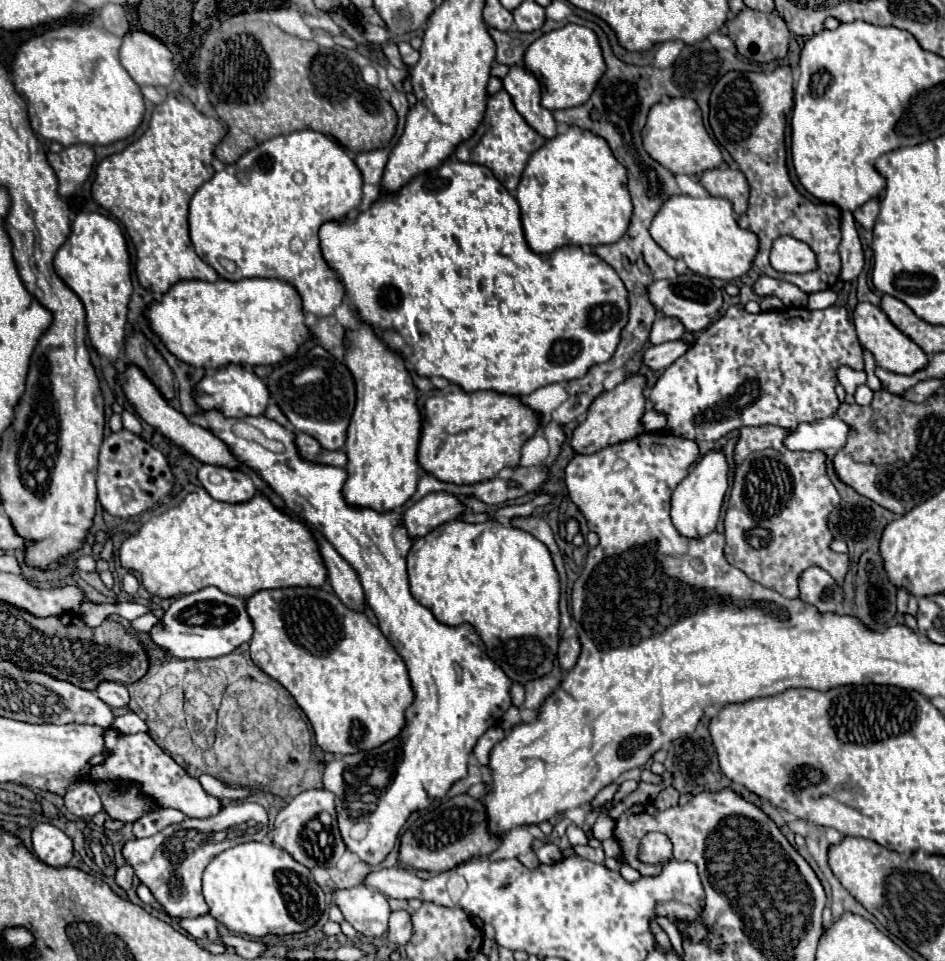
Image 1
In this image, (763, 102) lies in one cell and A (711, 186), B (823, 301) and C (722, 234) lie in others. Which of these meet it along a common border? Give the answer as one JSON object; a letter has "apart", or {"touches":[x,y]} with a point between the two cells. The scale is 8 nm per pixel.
{"A":{"touches":[748,187]},"B":{"touches":[820,290]},"C":{"touches":[750,231]}}

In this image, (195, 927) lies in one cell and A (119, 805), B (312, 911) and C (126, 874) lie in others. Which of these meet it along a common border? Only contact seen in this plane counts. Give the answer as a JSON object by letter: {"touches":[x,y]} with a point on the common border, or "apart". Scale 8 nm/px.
{"A":"apart","B":{"touches":[214,918]},"C":"apart"}

